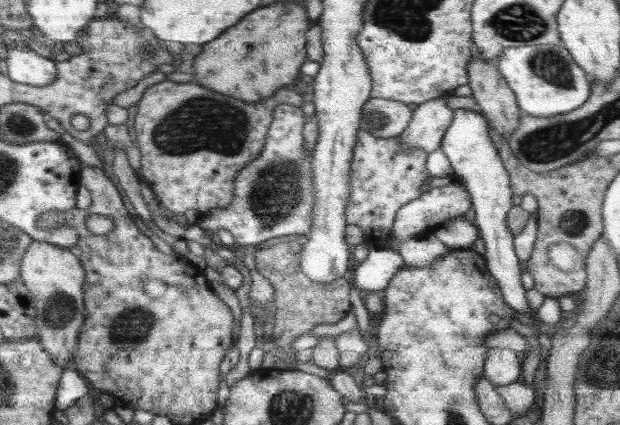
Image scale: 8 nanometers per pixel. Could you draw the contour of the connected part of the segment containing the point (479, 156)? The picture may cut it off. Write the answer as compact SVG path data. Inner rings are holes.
M456 108L450 127L444 133L440 150L450 160L454 176L466 185L471 194L471 208L475 210L475 226L483 238L486 252L486 268L500 285L504 301L518 314L533 312L522 287L520 264L513 245L512 231L506 225L508 210L514 206L508 172L497 152L497 145L490 137L486 118L474 109Z

